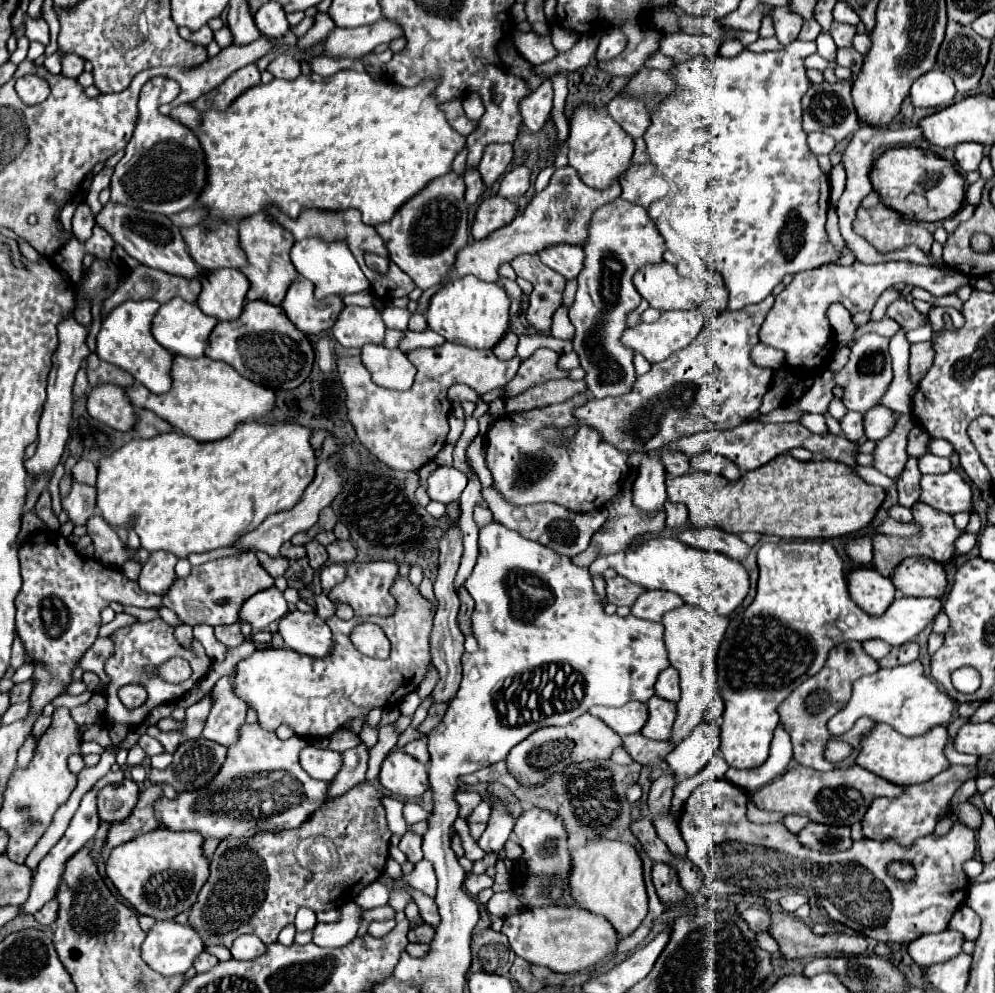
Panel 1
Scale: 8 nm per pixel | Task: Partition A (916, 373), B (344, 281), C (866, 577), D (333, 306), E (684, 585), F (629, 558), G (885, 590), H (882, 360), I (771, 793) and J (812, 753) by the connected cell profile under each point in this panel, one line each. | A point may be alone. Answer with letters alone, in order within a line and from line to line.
A
B
C G
D
E F
H
I
J

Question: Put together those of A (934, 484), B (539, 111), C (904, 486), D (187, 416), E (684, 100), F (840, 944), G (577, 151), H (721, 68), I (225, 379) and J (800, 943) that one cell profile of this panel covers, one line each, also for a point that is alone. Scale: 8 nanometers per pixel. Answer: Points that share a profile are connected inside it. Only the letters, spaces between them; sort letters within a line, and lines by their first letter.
A
B
C
D I
E H
F J
G

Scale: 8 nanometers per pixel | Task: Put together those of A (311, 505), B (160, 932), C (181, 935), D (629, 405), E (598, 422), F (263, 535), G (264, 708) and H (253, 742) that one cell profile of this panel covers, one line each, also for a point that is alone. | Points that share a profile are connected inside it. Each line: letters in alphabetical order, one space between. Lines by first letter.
A F
B C
D E
G
H

